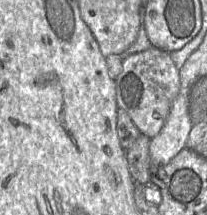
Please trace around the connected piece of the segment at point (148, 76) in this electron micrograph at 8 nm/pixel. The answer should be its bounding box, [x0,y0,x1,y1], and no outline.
[115,47,180,137]

